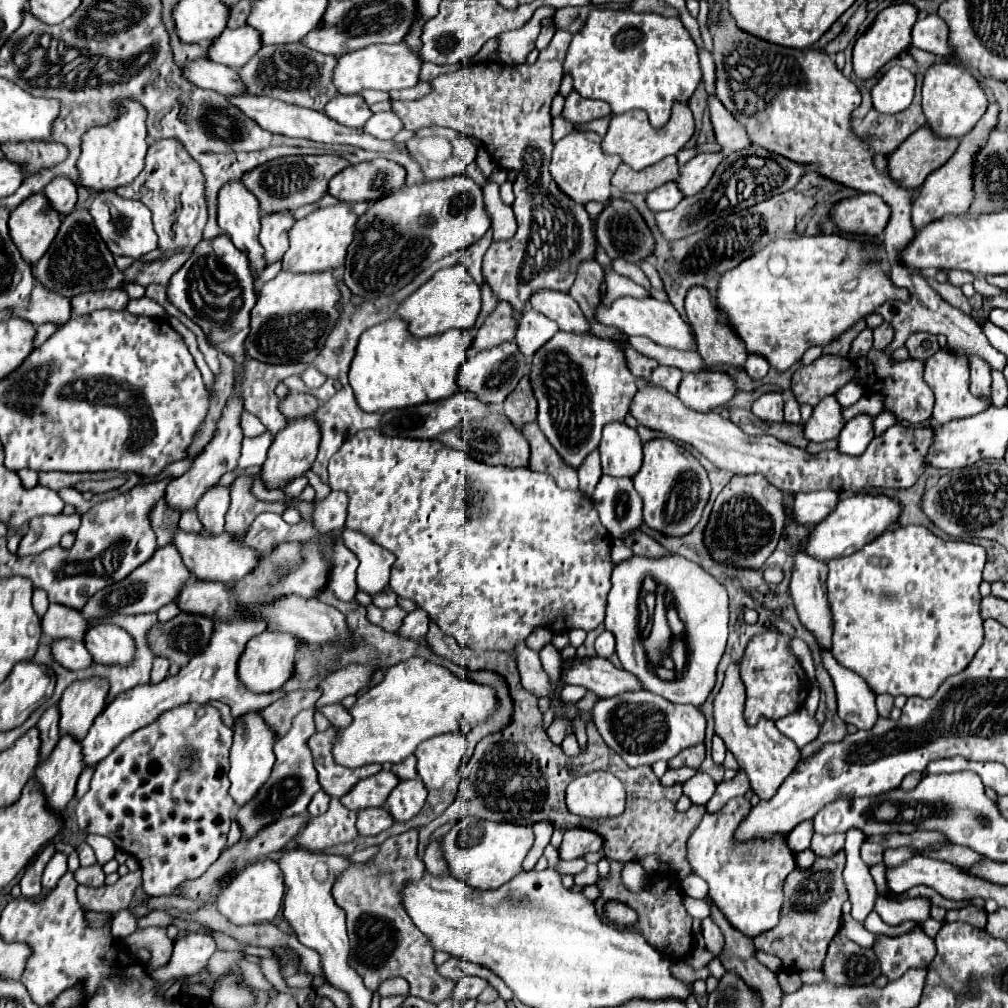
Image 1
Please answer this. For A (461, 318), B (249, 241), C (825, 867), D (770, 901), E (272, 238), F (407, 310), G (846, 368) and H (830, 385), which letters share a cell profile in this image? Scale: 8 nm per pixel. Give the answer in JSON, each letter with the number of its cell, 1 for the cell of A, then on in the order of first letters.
{"A":1,"B":2,"C":3,"D":4,"E":5,"F":1,"G":6,"H":6}

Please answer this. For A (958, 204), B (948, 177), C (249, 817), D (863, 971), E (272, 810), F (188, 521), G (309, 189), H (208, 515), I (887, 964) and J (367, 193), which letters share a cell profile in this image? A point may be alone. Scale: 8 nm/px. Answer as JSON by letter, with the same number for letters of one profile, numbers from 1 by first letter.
{"A":1,"B":1,"C":2,"D":3,"E":2,"F":4,"G":5,"H":6,"I":7,"J":8}

